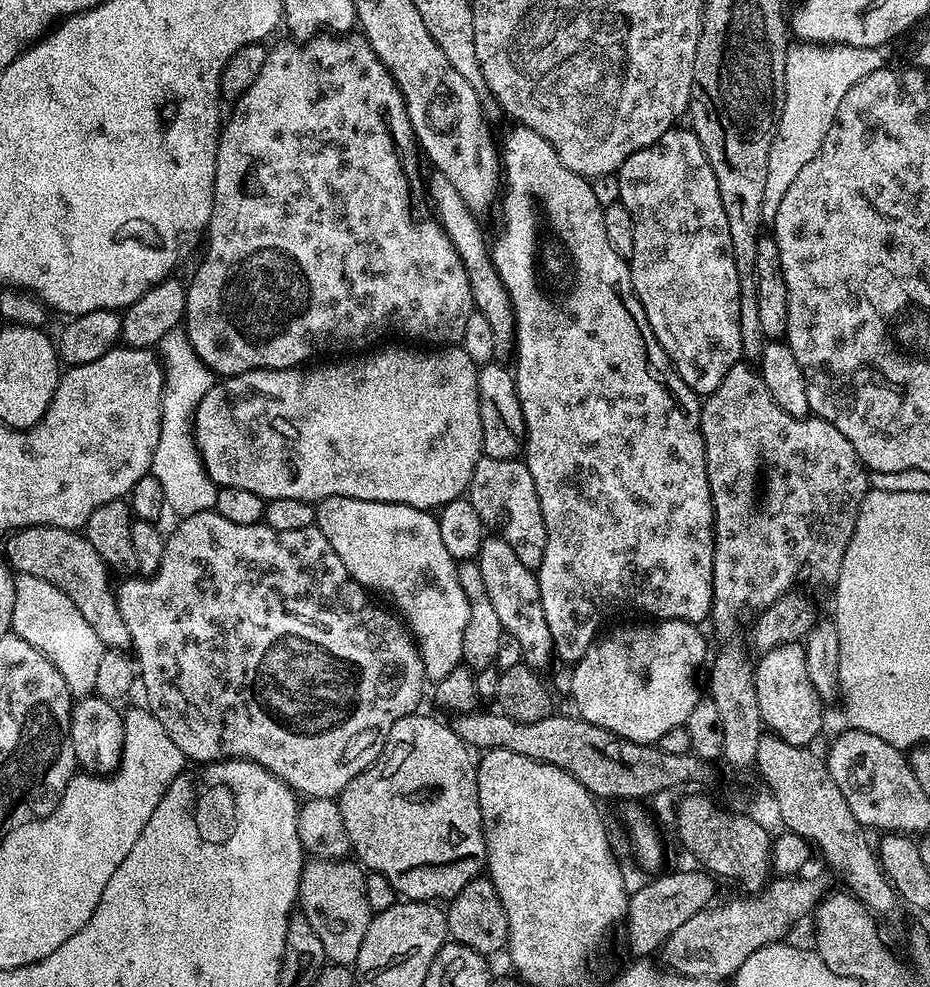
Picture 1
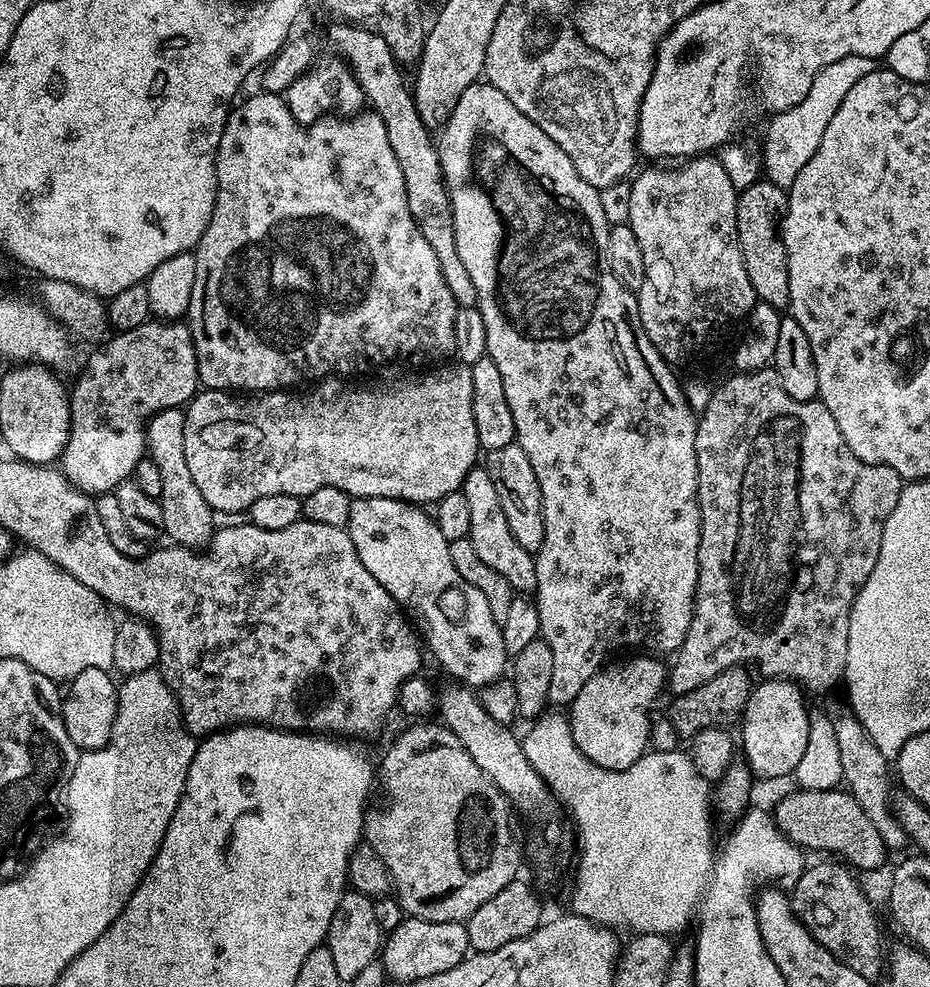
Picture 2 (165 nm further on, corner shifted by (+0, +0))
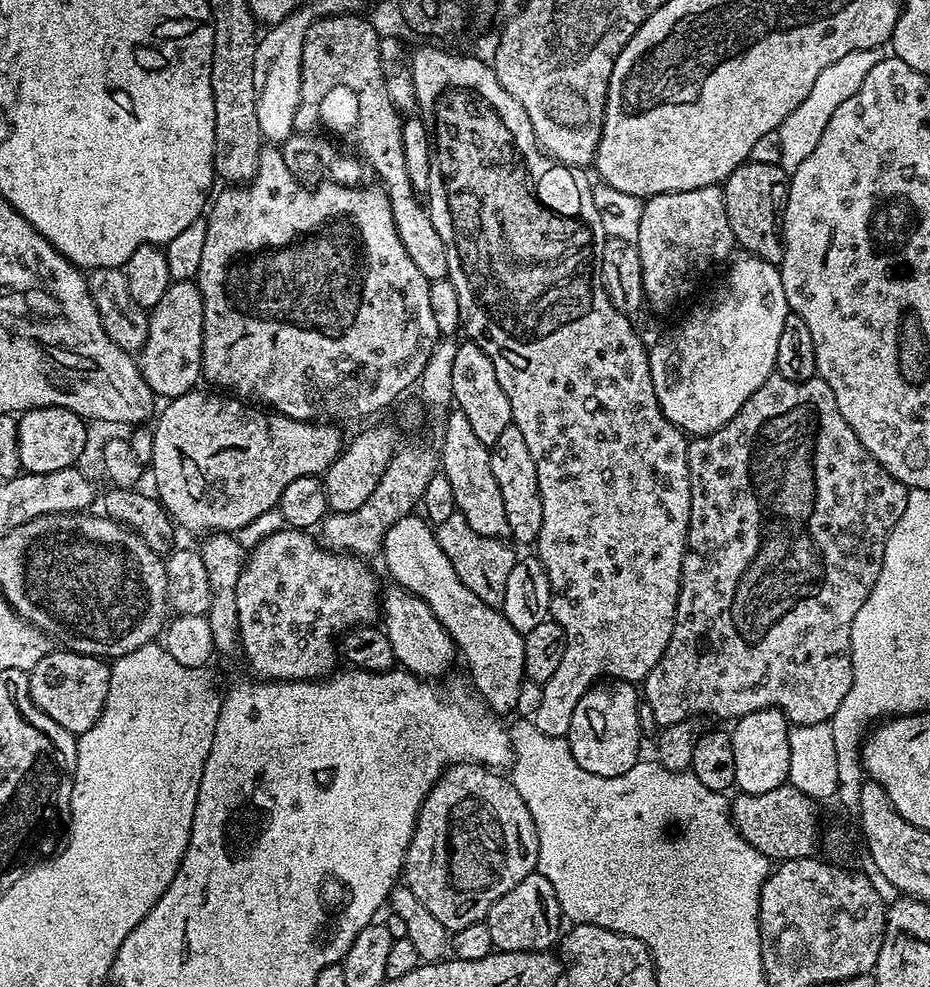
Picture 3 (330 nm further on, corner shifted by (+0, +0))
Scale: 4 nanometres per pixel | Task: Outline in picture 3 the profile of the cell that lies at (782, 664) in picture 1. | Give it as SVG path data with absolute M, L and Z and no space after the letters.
M776 708L754 710L754 714L746 714L735 721L733 728L736 729L731 729L730 735L734 746L735 787L740 792L745 792L751 796L766 794L769 790L778 790L778 786L786 783L790 770L790 738L788 737L790 725L788 719Z

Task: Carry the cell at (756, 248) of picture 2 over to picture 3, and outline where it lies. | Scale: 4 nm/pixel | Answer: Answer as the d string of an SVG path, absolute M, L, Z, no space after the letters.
M749 159L728 175L722 185L726 218L730 218L730 230L737 245L747 255L757 256L777 266L784 261L782 217L788 201L789 179L789 173L779 164L754 162Z

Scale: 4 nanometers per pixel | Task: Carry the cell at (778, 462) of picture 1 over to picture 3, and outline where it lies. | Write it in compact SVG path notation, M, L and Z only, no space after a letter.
M778 374L766 378L766 382L762 382L762 386L758 386L758 390L754 390L754 394L750 394L750 398L746 398L742 410L738 410L738 414L734 414L734 418L730 418L730 422L726 422L726 426L714 430L708 436L689 439L688 473L690 474L690 526L688 527L688 549L684 551L682 558L682 578L680 579L674 634L670 634L670 646L666 646L666 654L662 654L662 658L658 658L658 666L654 666L654 670L650 670L648 677L642 681L643 703L650 706L654 712L654 718L657 719L660 726L693 718L709 718L708 716L717 716L720 720L735 722L746 714L754 714L754 710L766 710L767 708L778 709L788 719L789 725L792 726L797 724L811 726L815 723L831 721L833 714L838 710L838 706L842 706L842 698L846 698L846 694L852 685L852 623L854 622L854 614L858 614L858 610L862 610L862 602L866 602L870 590L874 590L874 582L878 582L888 535L890 530L894 530L898 518L902 518L902 510L906 510L906 498L909 489L905 488L902 482L895 480L868 453L866 446L862 446L862 442L858 442L858 434L854 434L854 430L850 430L846 418L842 418L842 410L838 410L838 401L834 398L834 390L830 390L830 386L826 386L824 380L813 378L806 382L790 382Z

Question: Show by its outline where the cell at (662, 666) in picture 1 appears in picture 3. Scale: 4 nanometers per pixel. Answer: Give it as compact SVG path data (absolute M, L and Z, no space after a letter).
M613 679L611 682L596 682L574 706L567 734L568 745L574 754L574 762L582 770L599 776L621 776L626 774L641 759L639 728L639 706L642 703L635 683Z

